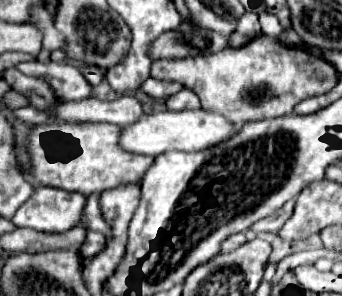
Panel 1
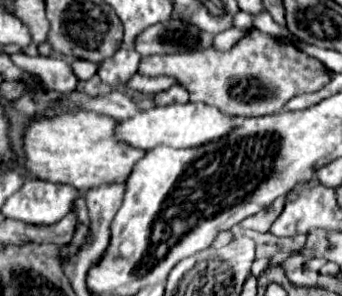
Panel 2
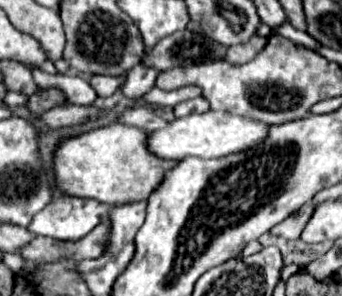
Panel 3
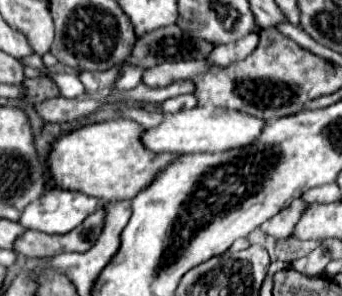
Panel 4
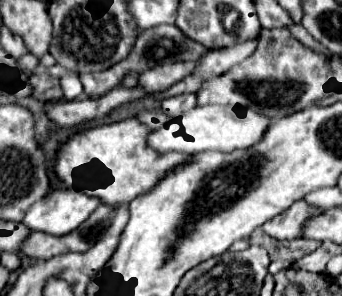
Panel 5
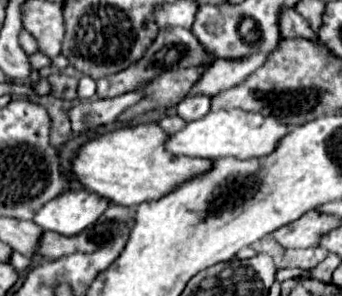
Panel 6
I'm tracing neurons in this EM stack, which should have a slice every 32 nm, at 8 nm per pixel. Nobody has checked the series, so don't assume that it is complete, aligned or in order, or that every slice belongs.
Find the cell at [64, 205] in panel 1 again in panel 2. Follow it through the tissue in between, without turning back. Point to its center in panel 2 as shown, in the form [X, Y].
[40, 202]

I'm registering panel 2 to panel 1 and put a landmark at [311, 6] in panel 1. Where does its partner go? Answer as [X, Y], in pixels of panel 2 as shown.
[303, 4]

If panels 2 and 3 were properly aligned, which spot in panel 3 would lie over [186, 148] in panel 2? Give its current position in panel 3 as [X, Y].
[209, 157]

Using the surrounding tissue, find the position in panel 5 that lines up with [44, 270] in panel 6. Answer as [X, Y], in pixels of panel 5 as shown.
[38, 271]

